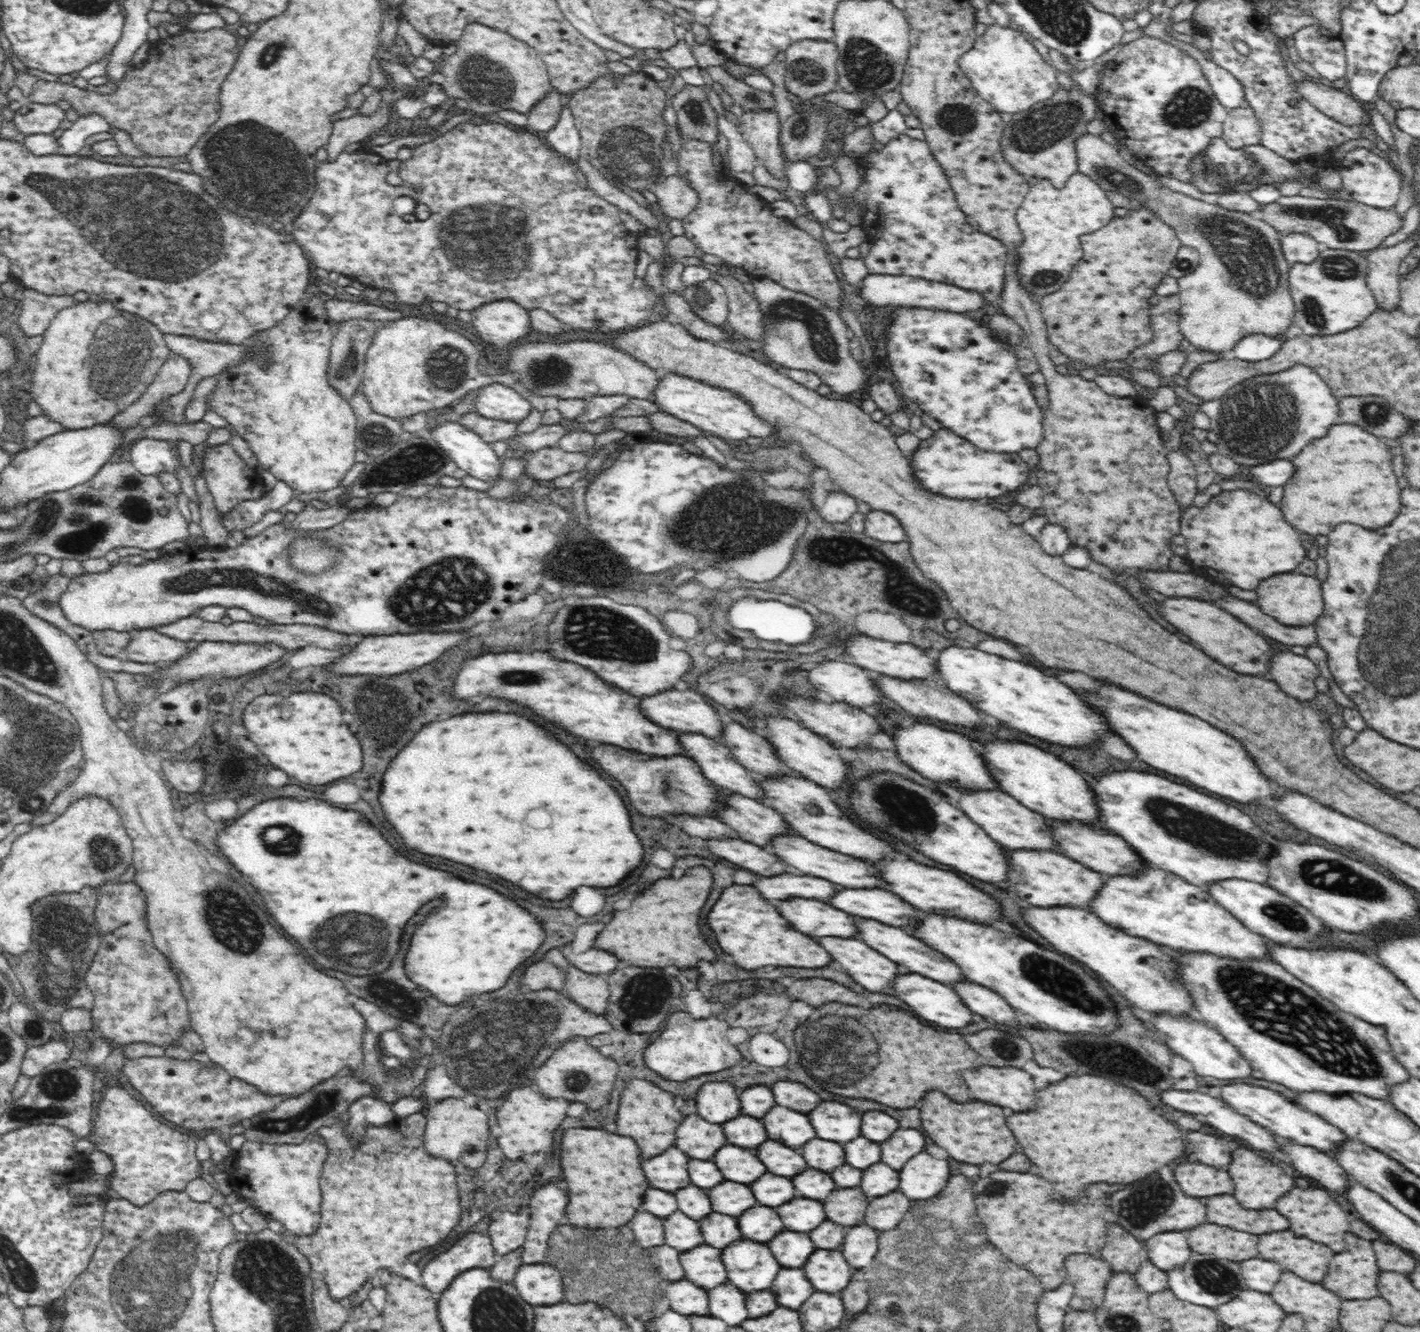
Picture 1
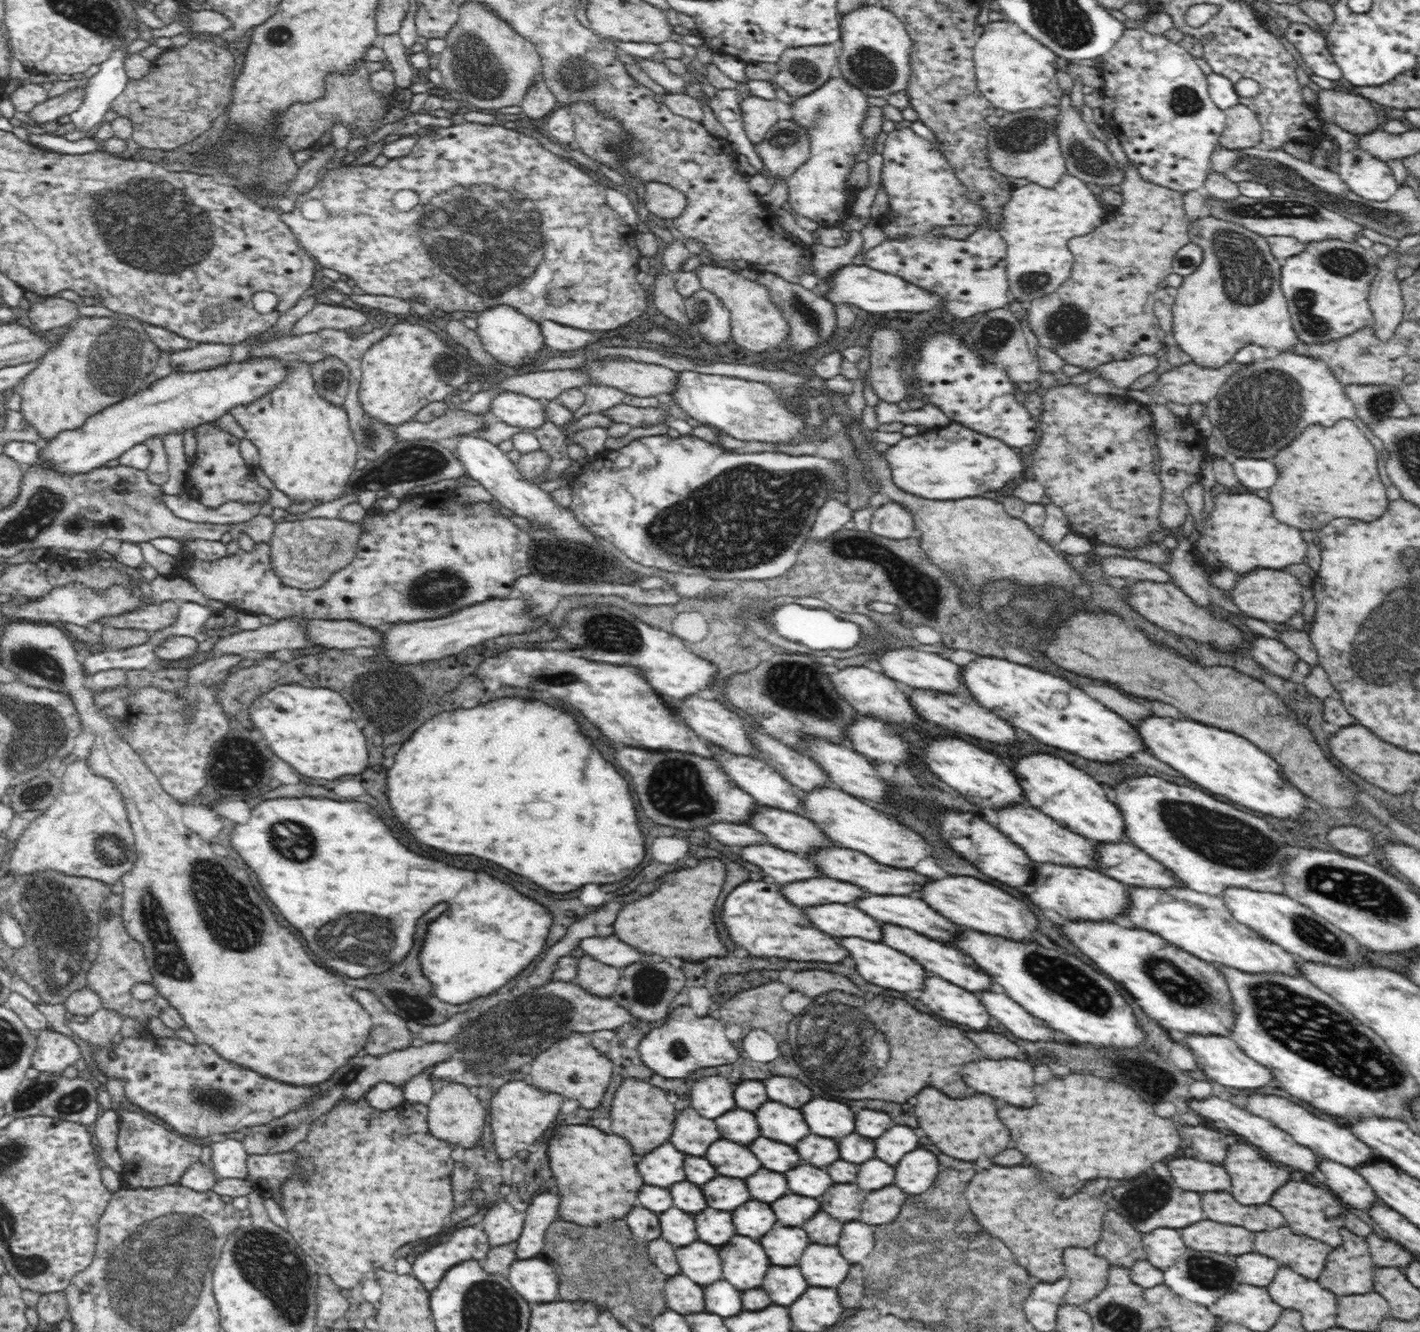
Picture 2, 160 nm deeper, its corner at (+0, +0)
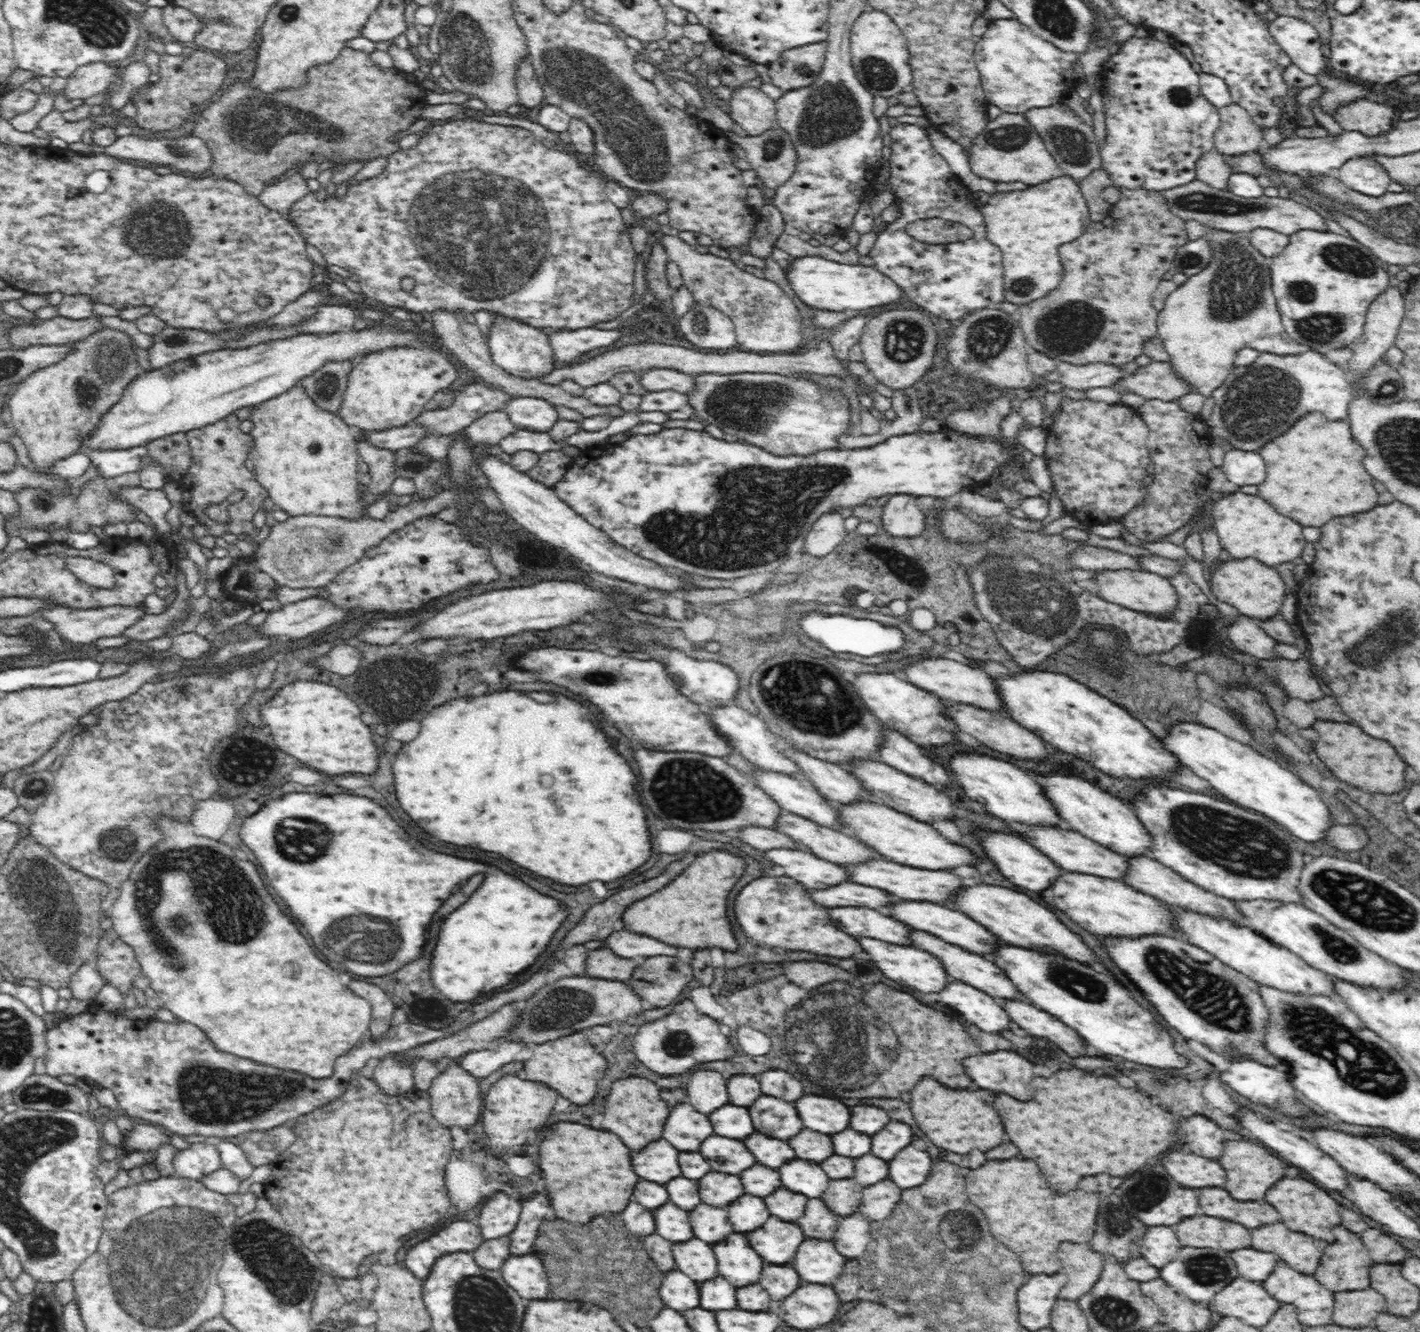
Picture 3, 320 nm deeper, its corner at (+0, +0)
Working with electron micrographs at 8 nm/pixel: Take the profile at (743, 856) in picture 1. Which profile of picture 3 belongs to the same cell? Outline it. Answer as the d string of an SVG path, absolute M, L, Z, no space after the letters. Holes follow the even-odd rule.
M774 849L763 851L770 862L784 868L784 874L798 880L806 888L828 888L830 884L846 882L846 872L828 860L820 860L810 852Z

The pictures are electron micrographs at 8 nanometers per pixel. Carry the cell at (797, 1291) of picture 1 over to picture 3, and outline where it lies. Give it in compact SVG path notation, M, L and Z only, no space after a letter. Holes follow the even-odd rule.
M764 1266L760 1284L768 1290L772 1300L782 1300L800 1286L800 1276L788 1266Z

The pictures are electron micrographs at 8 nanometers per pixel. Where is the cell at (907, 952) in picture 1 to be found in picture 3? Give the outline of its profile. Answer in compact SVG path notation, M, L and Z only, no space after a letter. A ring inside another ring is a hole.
M912 932L912 940L914 940L914 946L916 948L922 948L930 954L934 954L936 958L940 958L940 962L944 964L946 972L960 980L960 982L966 982L990 996L996 996L996 998L1008 998L1008 1000L1018 1001L1018 992L1014 992L1014 984L1010 984L1010 980L1006 980L1006 976L1002 976L1002 972L998 972L998 965L994 960L990 958L982 958L982 955L976 956L976 954L970 954L958 946L952 946L952 944L946 944L944 940L938 940L936 936L930 936L928 932Z

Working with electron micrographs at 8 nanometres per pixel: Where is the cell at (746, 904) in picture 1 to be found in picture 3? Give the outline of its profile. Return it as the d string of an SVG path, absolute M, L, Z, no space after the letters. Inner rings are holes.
M764 876L752 880L738 894L734 910L740 928L748 938L756 942L836 958L850 958L858 952L858 942L852 936L846 936L846 932L842 932L840 928L834 928L834 924L826 920L828 910L814 904L808 890L788 876Z

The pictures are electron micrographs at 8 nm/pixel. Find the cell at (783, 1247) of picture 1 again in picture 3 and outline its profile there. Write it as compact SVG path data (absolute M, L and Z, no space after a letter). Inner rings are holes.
M770 1216L768 1222L754 1232L746 1232L746 1236L750 1236L750 1244L754 1244L754 1250L762 1260L770 1264L786 1264L786 1258L788 1262L794 1260L796 1250L806 1239L798 1224L780 1222L776 1216Z

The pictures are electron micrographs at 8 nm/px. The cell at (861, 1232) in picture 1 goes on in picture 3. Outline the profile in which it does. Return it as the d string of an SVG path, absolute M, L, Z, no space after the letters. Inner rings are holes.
M856 1211L856 1214L840 1218L832 1242L846 1260L850 1258L861 1260L867 1253L871 1241L870 1229L870 1221L864 1220L862 1213Z

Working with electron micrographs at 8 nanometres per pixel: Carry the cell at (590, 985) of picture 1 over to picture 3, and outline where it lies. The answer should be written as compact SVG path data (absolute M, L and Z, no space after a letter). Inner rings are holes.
M606 946L590 949L586 959L586 974L590 978L629 982L632 972L638 968L640 960L622 958Z

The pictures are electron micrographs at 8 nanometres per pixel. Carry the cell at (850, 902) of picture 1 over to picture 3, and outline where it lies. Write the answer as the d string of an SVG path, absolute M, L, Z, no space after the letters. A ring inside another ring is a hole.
M898 902L894 906L888 908L890 910L890 916L892 918L898 918L902 922L906 922L908 926L916 928L916 930L926 930L950 944L956 944L956 946L962 946L964 950L968 952L974 952L974 954L988 954L995 952L995 946L1000 944L996 935L992 934L986 928L982 928L980 924L974 924L974 920L970 920L968 916L962 916L962 912L954 912L954 910L948 910L944 906L938 906L938 904L932 904L932 902Z

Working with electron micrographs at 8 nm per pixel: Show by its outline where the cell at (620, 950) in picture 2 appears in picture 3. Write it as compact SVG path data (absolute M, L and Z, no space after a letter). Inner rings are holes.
M613 930L605 939L607 948L622 958L634 956L674 956L678 948L670 948L660 940L650 940L650 936L634 936L634 932Z

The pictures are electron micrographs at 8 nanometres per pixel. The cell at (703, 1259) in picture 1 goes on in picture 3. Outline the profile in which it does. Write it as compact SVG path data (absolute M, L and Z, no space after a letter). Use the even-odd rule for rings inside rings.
M691 1238L688 1242L672 1243L672 1254L675 1260L675 1268L687 1274L696 1282L704 1282L718 1276L716 1258L713 1248L706 1242Z

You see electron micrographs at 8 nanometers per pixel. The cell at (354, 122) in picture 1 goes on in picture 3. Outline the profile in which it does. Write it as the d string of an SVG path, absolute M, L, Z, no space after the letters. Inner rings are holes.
M296 173L283 177L279 182L266 185L256 197L270 210L282 213L288 218L292 205L307 194L306 181Z

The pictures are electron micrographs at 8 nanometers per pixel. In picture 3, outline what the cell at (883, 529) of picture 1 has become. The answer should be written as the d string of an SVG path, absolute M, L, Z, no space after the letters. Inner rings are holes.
M895 494L883 506L883 530L892 537L915 537L927 527L928 501L920 496Z

